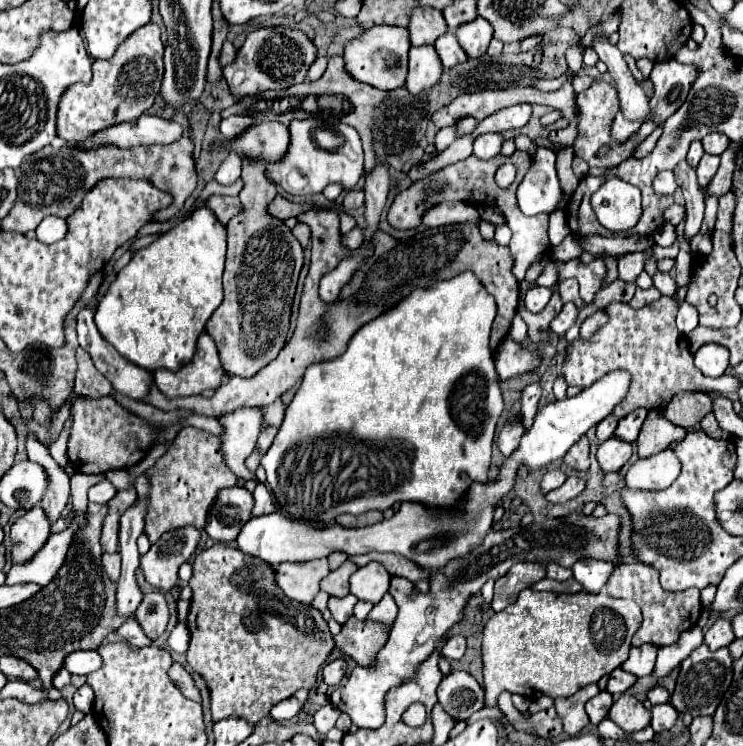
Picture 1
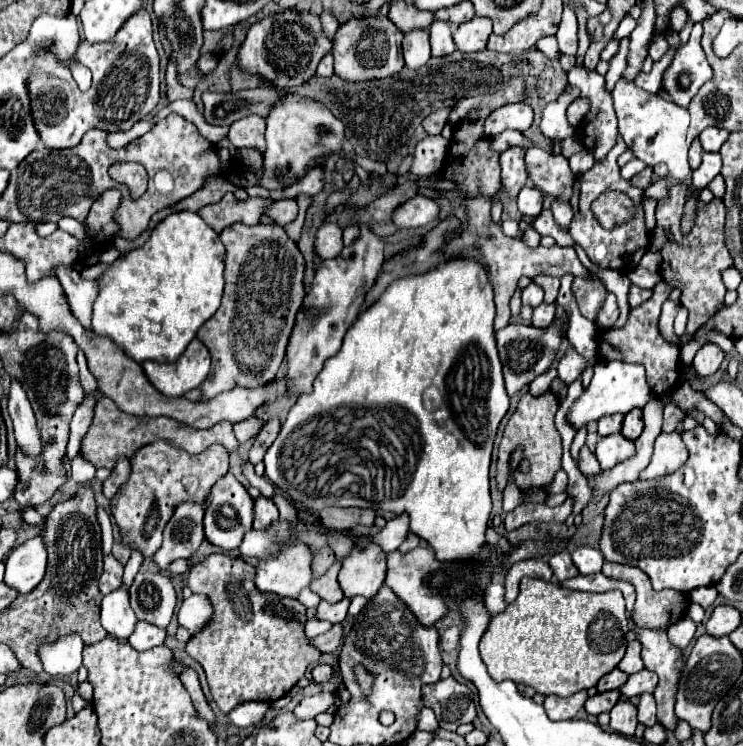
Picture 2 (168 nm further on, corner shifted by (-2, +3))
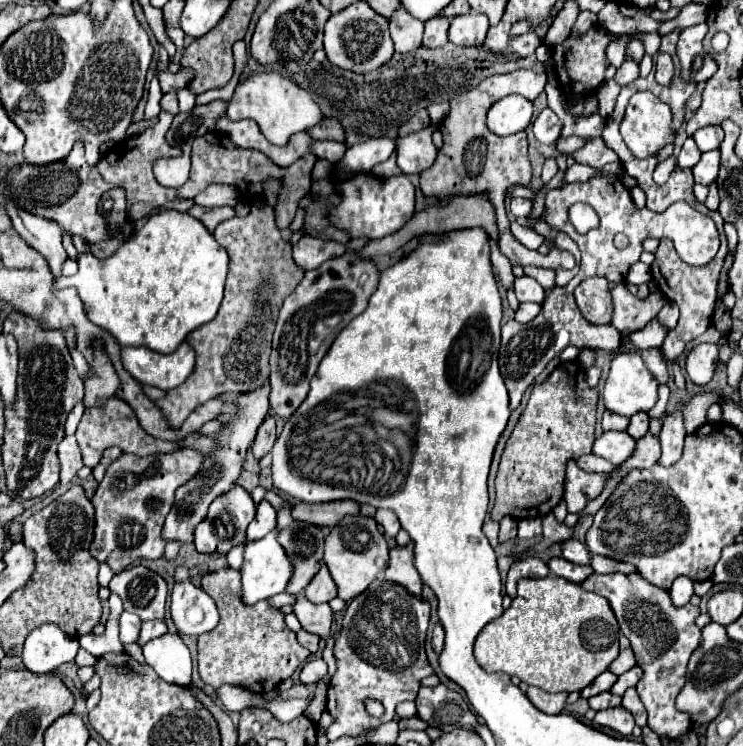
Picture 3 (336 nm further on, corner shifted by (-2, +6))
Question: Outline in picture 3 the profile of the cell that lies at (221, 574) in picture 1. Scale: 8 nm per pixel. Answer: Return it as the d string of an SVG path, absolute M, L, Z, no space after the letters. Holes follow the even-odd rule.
M224 568L212 574L202 576L200 580L202 588L206 590L208 596L212 596L212 600L216 602L218 610L220 610L220 622L214 630L198 636L198 670L200 670L200 678L218 688L222 684L234 684L234 686L242 686L254 694L266 694L270 690L274 690L282 680L290 678L294 674L294 670L298 666L302 666L310 652L306 648L302 648L296 640L296 634L292 630L288 630L288 626L284 624L284 614L278 608L270 608L268 602L260 602L260 604L242 604L238 592L240 592L240 572L232 570L232 568Z

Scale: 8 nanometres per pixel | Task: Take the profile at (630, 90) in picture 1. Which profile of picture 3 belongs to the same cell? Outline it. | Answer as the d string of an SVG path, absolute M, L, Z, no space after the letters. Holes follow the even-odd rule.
M638 92L630 98L620 122L620 134L636 158L648 158L674 142L670 132L670 108L652 92Z

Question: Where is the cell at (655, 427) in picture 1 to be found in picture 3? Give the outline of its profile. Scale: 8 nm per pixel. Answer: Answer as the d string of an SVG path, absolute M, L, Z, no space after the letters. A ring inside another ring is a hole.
M568 462L566 468L566 492L564 492L564 500L568 506L568 512L578 514L580 510L584 510L586 502L594 500L602 488L604 488L604 480L606 476L602 474L588 474L582 472L576 462Z

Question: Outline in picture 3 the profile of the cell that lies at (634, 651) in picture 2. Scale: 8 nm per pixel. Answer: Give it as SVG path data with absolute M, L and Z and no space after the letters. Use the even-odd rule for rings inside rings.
M620 636L620 654L618 654L618 658L610 664L608 670L610 670L612 674L620 676L620 674L624 674L626 670L630 670L632 666L636 666L636 660L634 660L634 654L632 654L632 650L630 650L630 642L628 642L626 636Z

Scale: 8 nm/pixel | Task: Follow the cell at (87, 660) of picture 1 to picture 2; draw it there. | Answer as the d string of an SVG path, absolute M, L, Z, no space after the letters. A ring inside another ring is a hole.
M66 635L54 643L40 645L40 659L48 675L70 675L82 667L84 641L78 635Z

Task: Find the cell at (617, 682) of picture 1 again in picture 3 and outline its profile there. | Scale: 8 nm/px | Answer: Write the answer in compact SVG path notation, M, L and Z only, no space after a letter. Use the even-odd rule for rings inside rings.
M606 670L606 672L602 672L590 686L586 686L586 688L580 692L580 696L582 696L582 698L592 698L592 696L596 696L596 694L600 694L600 692L610 690L614 682L616 682L616 676L614 676L610 670Z

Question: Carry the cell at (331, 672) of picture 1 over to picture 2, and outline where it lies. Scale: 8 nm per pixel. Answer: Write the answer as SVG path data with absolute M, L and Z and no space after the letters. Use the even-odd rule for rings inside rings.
M316 665L312 671L312 677L316 683L326 683L332 679L332 675L334 675L334 669L330 665Z

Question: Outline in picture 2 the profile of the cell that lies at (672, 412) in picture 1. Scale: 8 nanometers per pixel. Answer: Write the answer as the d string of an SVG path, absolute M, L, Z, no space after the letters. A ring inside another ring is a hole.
M670 401L664 409L664 425L662 425L662 431L668 433L668 431L676 431L678 425L684 421L686 417L686 411L680 409L674 401Z

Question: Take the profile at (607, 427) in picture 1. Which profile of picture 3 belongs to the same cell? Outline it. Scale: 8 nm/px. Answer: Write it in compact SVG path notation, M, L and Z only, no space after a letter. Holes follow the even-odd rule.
M606 410L604 418L602 418L602 428L604 430L626 430L628 428L628 418Z

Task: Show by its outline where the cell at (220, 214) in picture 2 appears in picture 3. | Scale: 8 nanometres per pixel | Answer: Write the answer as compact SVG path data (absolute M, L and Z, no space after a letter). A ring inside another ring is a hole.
M194 204L194 206L188 210L188 214L194 216L196 220L200 220L200 222L206 226L208 232L214 232L214 228L216 228L218 222L224 222L224 220L228 220L228 218L234 216L234 208L230 208L230 206L204 208L204 206L196 206L196 204Z

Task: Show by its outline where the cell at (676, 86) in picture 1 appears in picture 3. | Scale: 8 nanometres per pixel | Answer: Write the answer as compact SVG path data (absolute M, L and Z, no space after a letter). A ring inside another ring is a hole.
M694 24L690 28L684 28L678 40L678 58L682 64L682 76L686 80L694 82L704 82L712 78L716 72L716 62L714 58L704 52L702 40L708 34L708 24Z

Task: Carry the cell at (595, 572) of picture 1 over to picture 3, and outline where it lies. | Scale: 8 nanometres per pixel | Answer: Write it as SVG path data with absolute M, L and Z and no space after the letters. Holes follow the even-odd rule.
M574 538L562 542L562 558L566 558L568 562L574 562L574 564L590 564L590 554L588 554L586 546Z

